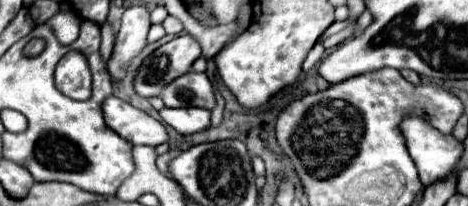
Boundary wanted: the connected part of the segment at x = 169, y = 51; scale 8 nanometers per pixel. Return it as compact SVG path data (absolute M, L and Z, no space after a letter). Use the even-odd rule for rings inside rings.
M178 35L172 41L160 45L142 61L134 77L136 93L140 97L160 95L162 87L174 81L178 75L188 73L198 57L198 41L194 41L190 35Z

